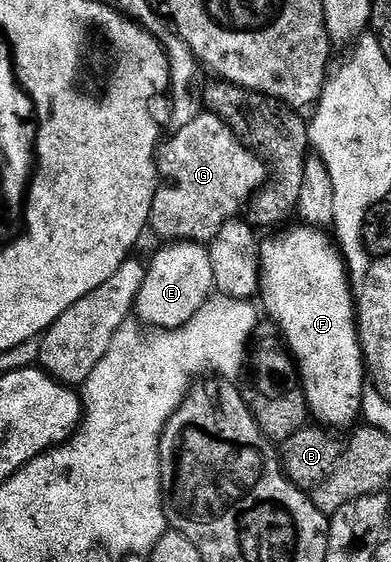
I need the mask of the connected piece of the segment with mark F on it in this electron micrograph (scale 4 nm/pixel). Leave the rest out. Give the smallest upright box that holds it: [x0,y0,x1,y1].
[262,225,366,424]

